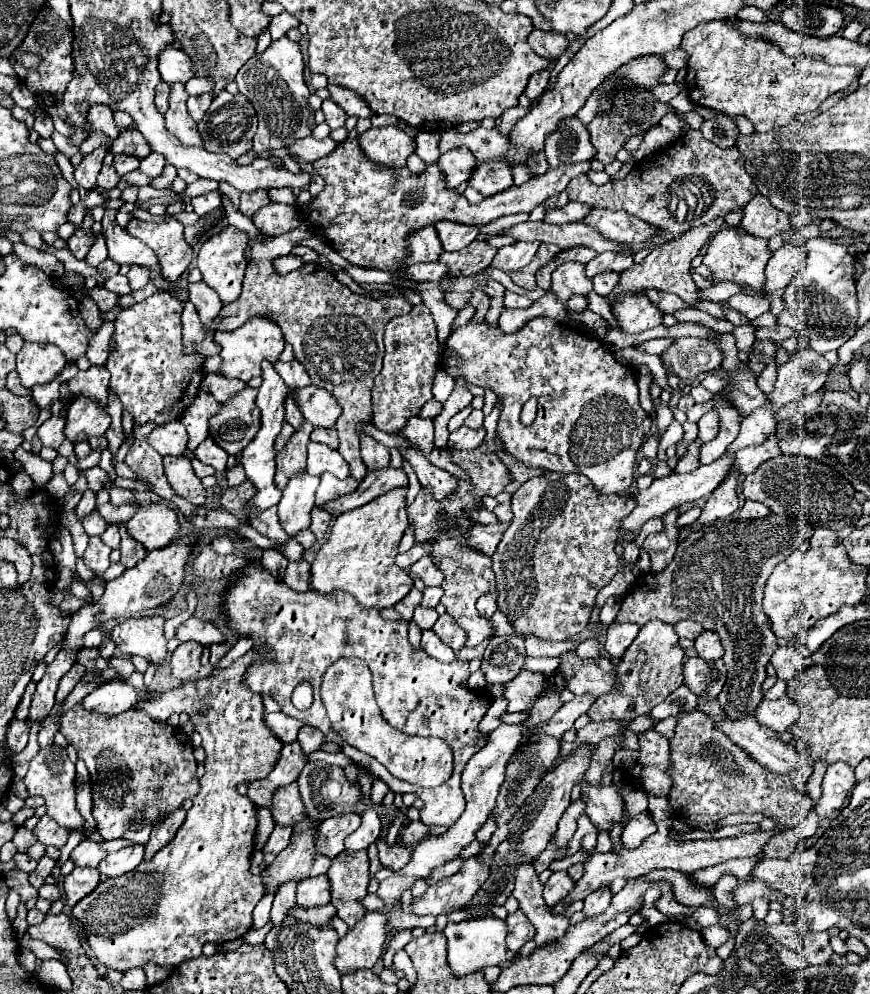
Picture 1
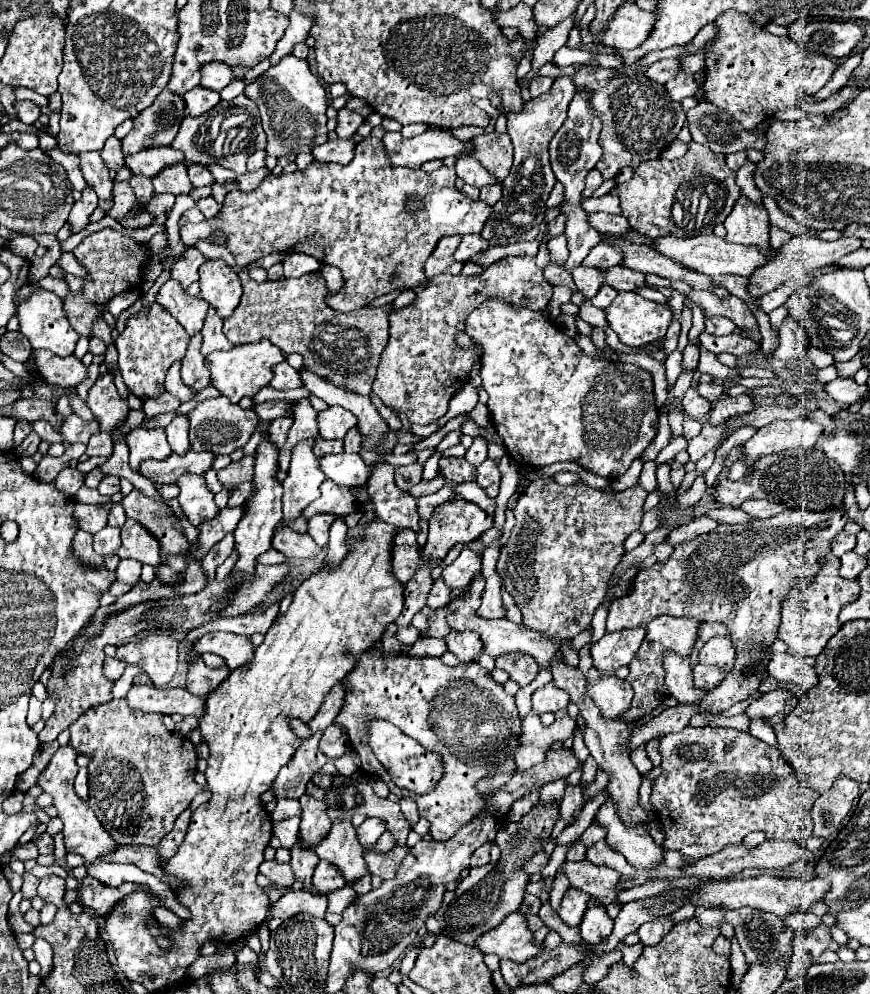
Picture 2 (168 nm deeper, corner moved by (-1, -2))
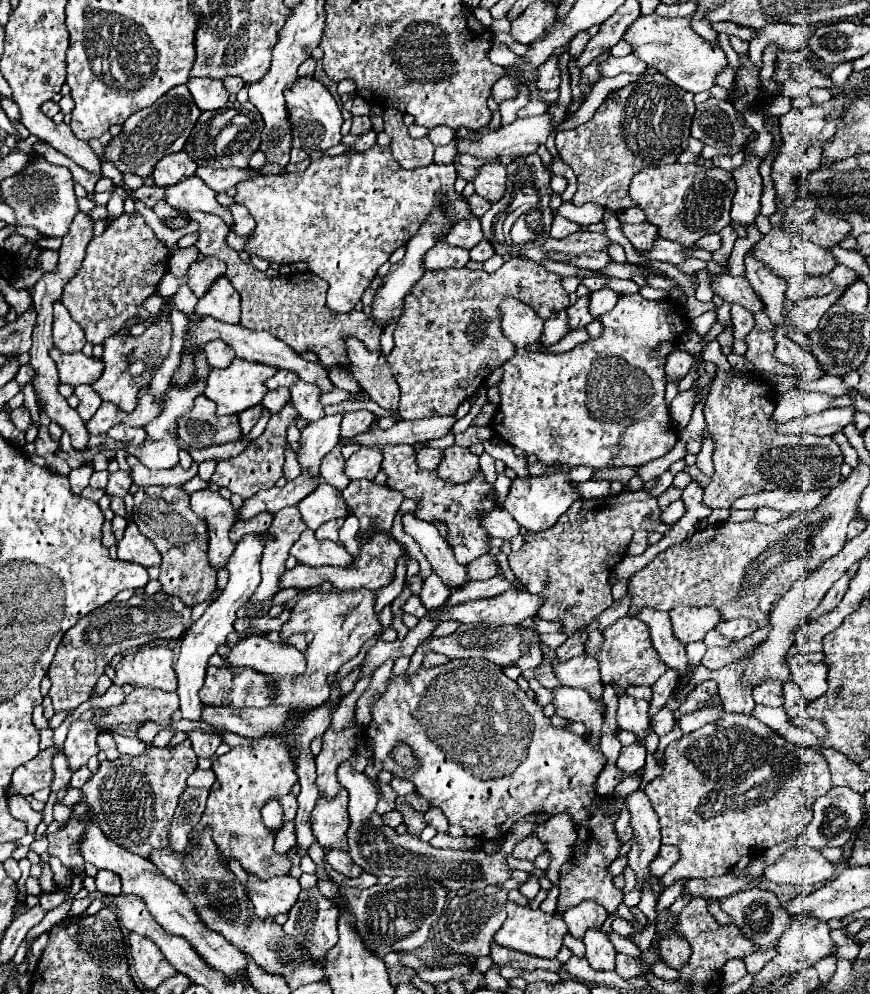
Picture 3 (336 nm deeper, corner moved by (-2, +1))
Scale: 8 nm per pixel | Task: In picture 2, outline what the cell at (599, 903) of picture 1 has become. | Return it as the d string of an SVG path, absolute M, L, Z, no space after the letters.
M594 905L594 907L588 907L588 911L584 913L584 919L580 923L580 933L582 933L582 939L590 945L596 945L596 943L602 943L610 931L612 931L612 919L608 917L606 909L602 905Z

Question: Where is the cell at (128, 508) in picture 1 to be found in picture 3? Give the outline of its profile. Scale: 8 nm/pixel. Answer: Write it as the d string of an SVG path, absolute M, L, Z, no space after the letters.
M145 486L139 488L135 494L135 508L133 508L133 522L139 526L139 530L157 546L157 550L163 556L161 562L161 574L159 582L163 584L163 592L169 596L181 598L191 608L201 602L213 602L213 592L217 590L217 574L211 568L207 560L207 548L209 548L209 532L205 520L195 516L189 504L189 494L183 490L183 486Z

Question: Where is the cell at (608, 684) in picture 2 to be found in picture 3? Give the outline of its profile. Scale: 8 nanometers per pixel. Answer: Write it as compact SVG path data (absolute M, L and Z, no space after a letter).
M631 696L619 698L617 722L621 730L629 730L637 736L637 744L645 744L645 738L651 734L651 718L649 718L649 702L635 700Z

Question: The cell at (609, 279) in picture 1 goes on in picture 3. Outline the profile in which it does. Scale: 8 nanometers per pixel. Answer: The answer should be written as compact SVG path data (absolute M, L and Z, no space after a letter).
M603 288L597 292L591 292L589 296L589 312L597 320L601 314L609 312L619 300L619 294L615 294L611 288Z

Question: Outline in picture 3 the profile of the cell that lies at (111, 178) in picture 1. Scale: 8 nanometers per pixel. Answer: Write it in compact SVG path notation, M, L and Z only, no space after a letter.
M141 186L135 190L135 196L145 202L147 208L155 208L155 204L159 200L165 200L165 188L159 188L159 186Z

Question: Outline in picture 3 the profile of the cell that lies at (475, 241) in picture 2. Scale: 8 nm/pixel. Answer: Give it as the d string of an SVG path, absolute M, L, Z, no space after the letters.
M481 240L475 248L471 248L471 260L477 260L477 262L485 262L493 256L493 246L487 242L487 240Z

